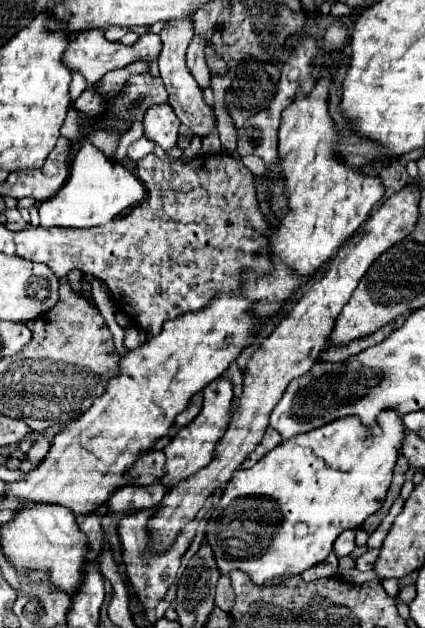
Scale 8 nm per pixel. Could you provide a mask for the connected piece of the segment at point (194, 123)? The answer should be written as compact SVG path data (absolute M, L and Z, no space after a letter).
M182 17L182 19L174 19L174 21L166 21L164 29L160 31L164 49L158 57L158 65L160 65L160 77L166 85L168 91L168 103L172 105L174 113L180 117L180 121L198 137L204 137L212 131L214 127L214 117L212 117L212 109L204 103L202 99L202 89L198 87L198 83L194 81L194 77L190 75L190 71L186 69L186 49L188 43L194 37L194 27L192 27L192 19L190 17Z

